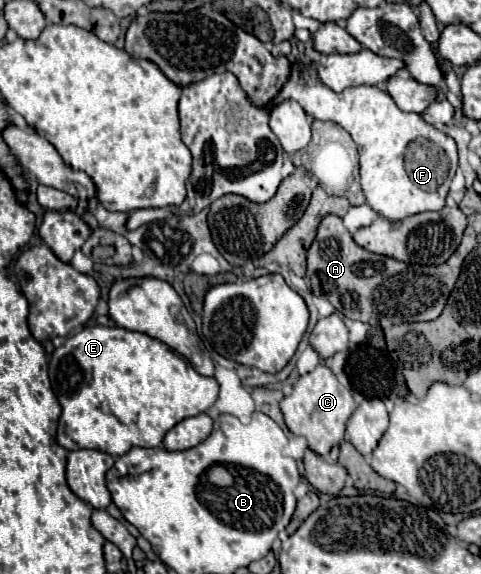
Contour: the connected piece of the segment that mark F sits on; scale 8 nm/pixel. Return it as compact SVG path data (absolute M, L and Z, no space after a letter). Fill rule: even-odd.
M294 64L290 80L272 106L294 98L314 120L328 120L340 124L356 142L360 150L360 184L366 204L390 222L400 222L408 216L442 210L450 186L450 174L456 170L458 152L456 142L444 132L428 126L420 114L402 112L394 100L376 86L354 86L344 92L332 92L324 84L302 84Z

